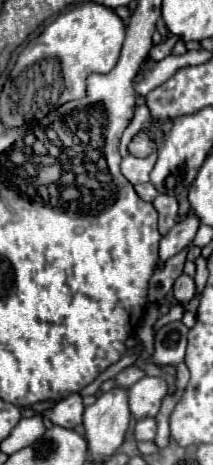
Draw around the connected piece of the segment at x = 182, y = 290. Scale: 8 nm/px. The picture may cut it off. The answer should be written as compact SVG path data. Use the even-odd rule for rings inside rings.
M183 273L183 275L175 281L175 285L173 285L173 295L175 295L175 299L181 301L181 303L191 301L193 295L195 295L195 283L193 283L193 277L189 277L189 275Z

